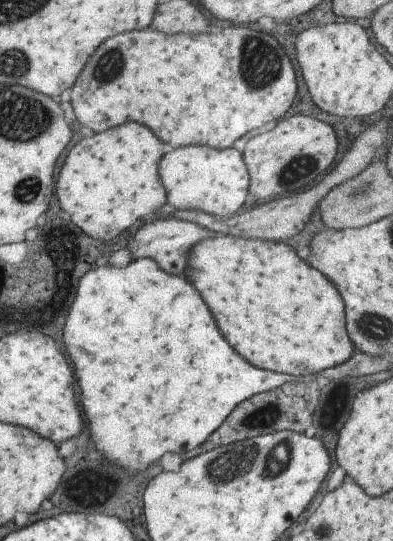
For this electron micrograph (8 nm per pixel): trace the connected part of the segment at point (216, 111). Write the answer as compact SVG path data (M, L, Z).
M227 26L217 34L171 36L155 30L135 30L105 40L85 62L71 92L73 114L77 122L91 132L103 132L133 120L147 126L161 142L173 149L187 144L224 149L235 142L235 136L241 138L289 110L289 104L295 98L295 76L275 38L243 26Z

